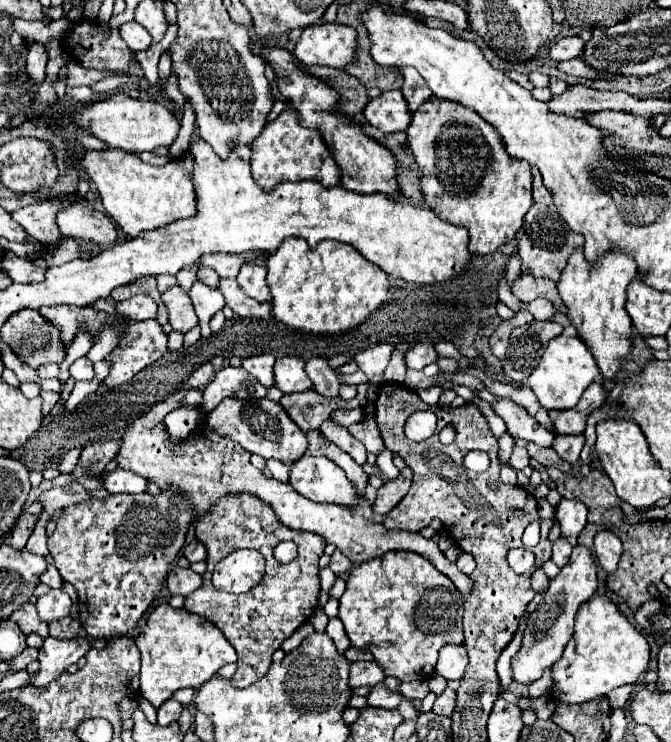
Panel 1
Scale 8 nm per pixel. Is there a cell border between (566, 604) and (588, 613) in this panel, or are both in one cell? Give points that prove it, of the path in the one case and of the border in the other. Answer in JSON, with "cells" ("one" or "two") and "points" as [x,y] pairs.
{"cells":"two","points":[[552,668],[553,664],[561,659],[565,646],[573,637],[579,608],[589,598],[596,595]]}

